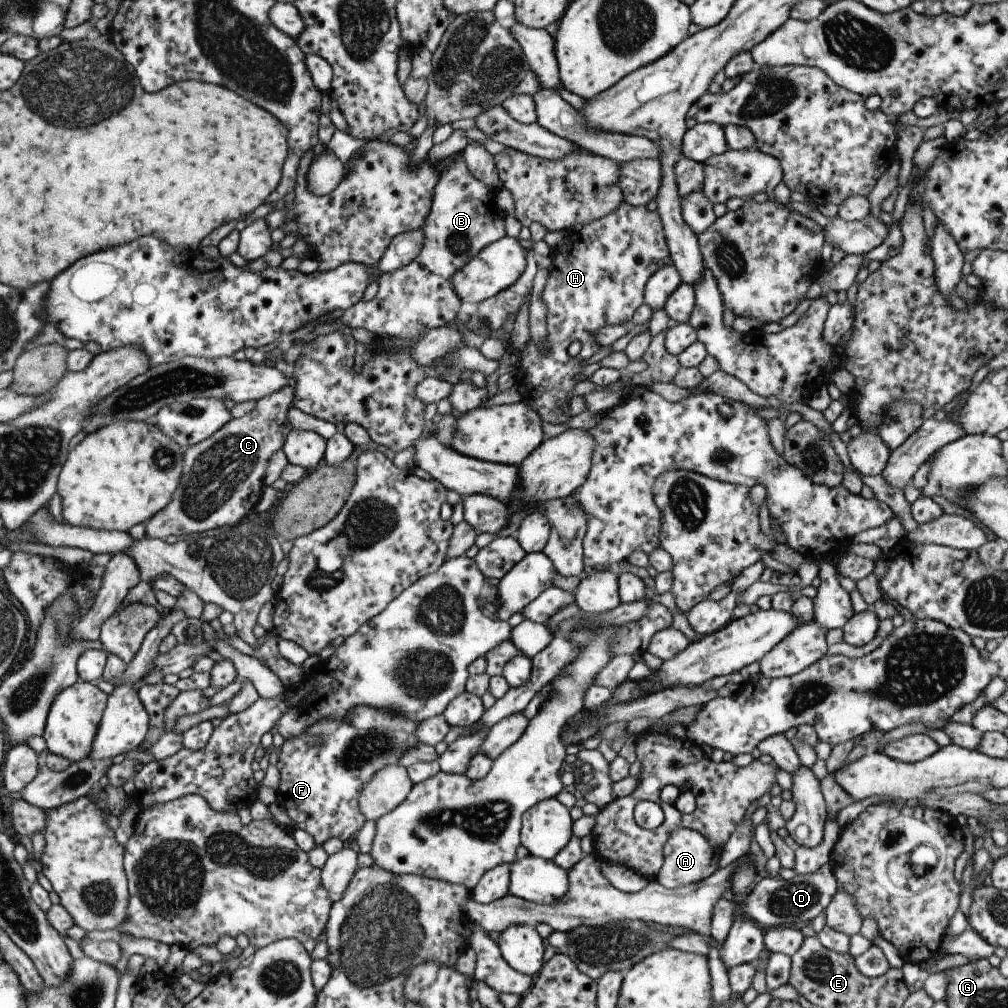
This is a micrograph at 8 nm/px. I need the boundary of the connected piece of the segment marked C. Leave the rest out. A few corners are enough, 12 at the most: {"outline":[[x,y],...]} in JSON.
{"outline":[[293,387],[185,448],[149,538],[255,513]]}

